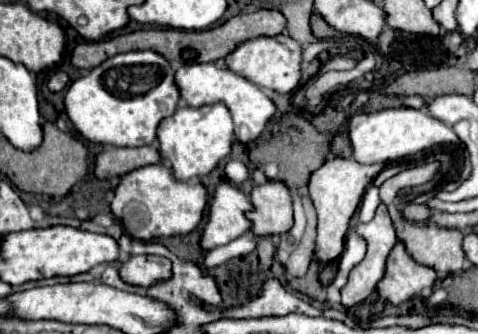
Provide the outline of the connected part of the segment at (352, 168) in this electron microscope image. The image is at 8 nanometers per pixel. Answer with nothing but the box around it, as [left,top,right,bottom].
[309,158,383,264]

